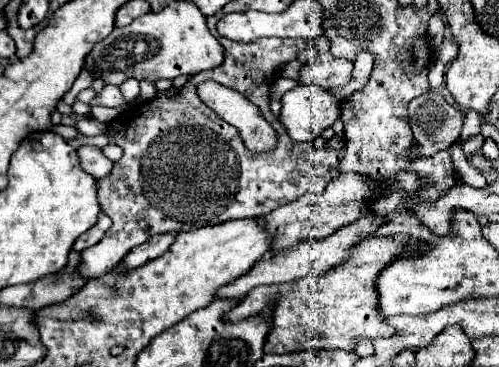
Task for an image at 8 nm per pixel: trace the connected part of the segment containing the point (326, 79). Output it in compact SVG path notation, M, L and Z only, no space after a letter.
M320 53L310 63L302 67L300 83L304 85L316 85L322 89L342 87L352 77L354 63L348 63L344 59L336 59L330 53Z

